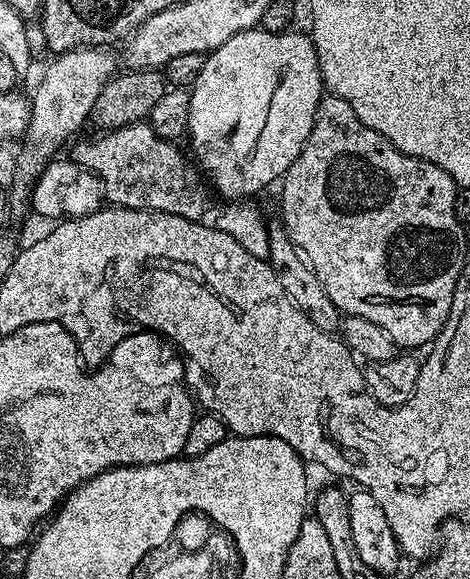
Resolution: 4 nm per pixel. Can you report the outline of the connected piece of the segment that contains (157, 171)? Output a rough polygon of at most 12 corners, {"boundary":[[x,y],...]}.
{"boundary":[[150,122],[69,155],[108,204],[204,218],[200,168]]}

